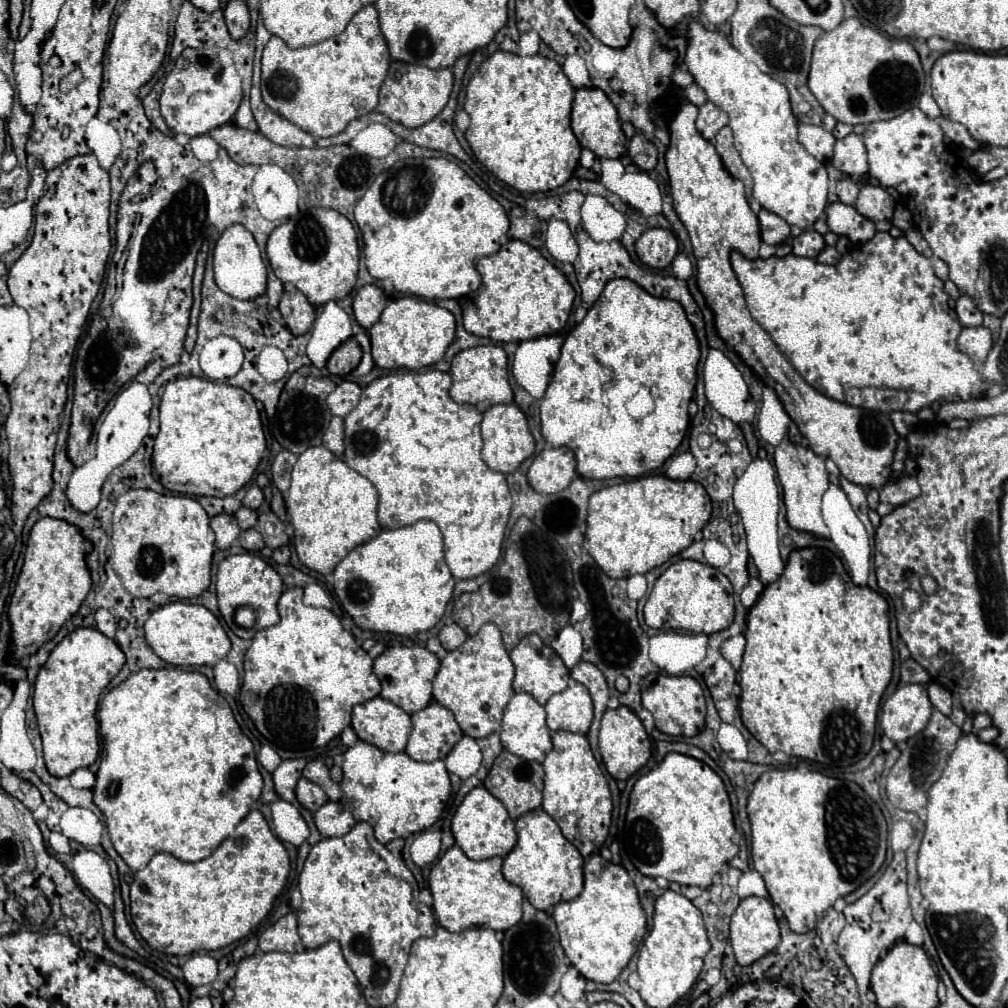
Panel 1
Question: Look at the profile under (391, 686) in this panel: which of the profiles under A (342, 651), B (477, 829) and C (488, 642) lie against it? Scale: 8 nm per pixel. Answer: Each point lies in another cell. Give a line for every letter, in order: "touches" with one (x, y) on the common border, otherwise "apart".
A: touches (375, 673)
B: apart
C: touches (432, 691)

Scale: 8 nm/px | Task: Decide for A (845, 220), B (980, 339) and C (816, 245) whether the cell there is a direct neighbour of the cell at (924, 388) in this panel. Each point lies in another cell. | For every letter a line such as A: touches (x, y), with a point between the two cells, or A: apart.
A: touches (871, 238)
B: touches (963, 352)
C: touches (803, 256)

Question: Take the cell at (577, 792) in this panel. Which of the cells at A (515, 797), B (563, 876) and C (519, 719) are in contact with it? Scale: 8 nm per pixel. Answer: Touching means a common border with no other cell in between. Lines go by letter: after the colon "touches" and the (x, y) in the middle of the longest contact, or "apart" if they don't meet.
A: touches (542, 785)
B: touches (562, 833)
C: touches (550, 749)

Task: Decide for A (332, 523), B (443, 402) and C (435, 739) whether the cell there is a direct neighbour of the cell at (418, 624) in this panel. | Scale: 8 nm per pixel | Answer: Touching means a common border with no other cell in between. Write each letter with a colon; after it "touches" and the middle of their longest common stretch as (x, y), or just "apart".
A: touches (355, 547)
B: touches (442, 540)
C: apart

